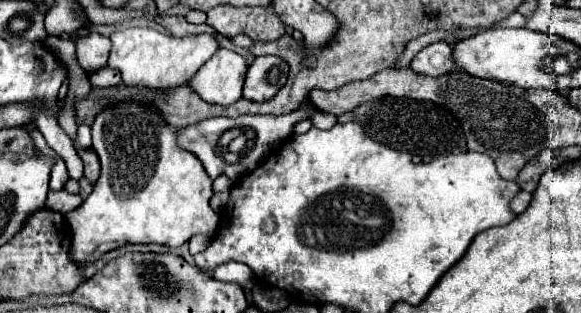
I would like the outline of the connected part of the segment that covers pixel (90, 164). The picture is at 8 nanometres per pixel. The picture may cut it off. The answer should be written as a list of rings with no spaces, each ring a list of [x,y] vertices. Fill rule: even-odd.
[[[83,151],[83,153],[79,153],[79,157],[85,163],[85,179],[89,183],[95,183],[99,179],[99,159],[97,159],[97,155],[93,151]]]

